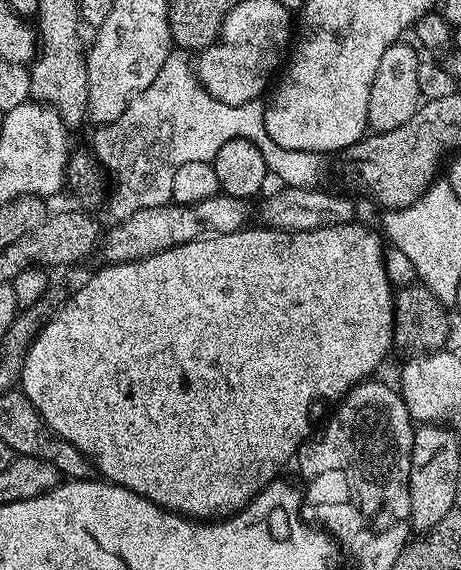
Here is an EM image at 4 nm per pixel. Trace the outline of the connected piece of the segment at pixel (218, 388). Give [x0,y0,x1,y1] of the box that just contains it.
[20,222,395,522]

